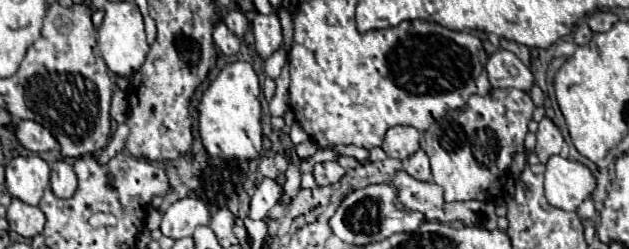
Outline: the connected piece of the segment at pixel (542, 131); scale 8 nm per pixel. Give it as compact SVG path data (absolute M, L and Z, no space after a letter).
M543 118L539 122L539 130L537 130L537 146L535 146L535 154L539 156L539 162L545 164L549 160L549 156L559 154L561 146L563 146L563 136L559 132L559 128L549 120Z

